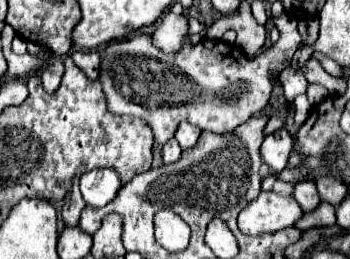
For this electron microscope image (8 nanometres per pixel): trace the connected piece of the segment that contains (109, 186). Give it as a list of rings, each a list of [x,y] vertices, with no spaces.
[[[92,169],[88,173],[84,173],[79,180],[79,188],[84,195],[87,205],[92,207],[104,207],[108,205],[118,189],[122,187],[120,177],[116,175],[116,171],[112,169]]]

